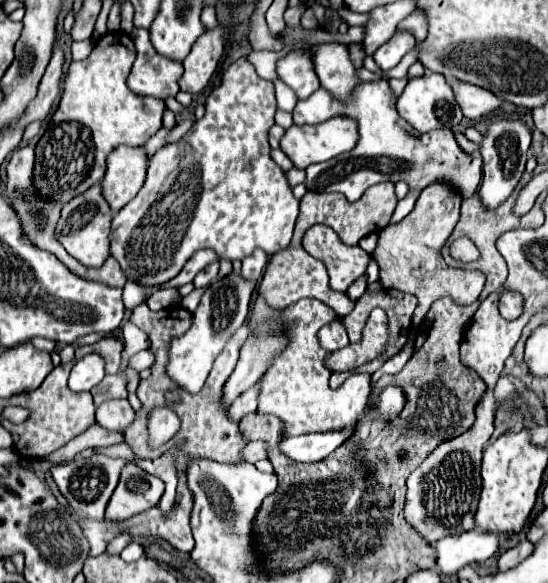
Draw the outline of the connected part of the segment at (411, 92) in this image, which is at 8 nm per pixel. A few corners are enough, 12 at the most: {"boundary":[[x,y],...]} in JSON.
{"boundary":[[445,77],[409,79],[397,111],[421,133],[463,113]]}

